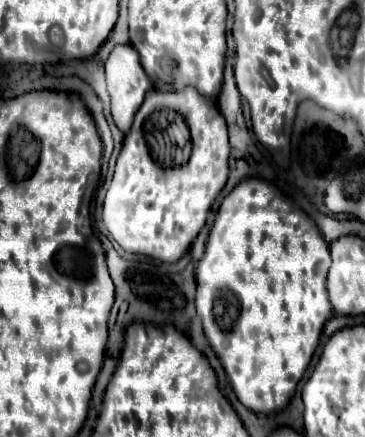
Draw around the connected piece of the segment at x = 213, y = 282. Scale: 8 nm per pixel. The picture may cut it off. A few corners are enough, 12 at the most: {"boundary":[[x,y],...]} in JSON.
{"boundary":[[244,179],[196,267],[238,401],[294,395],[332,317],[328,243]]}

